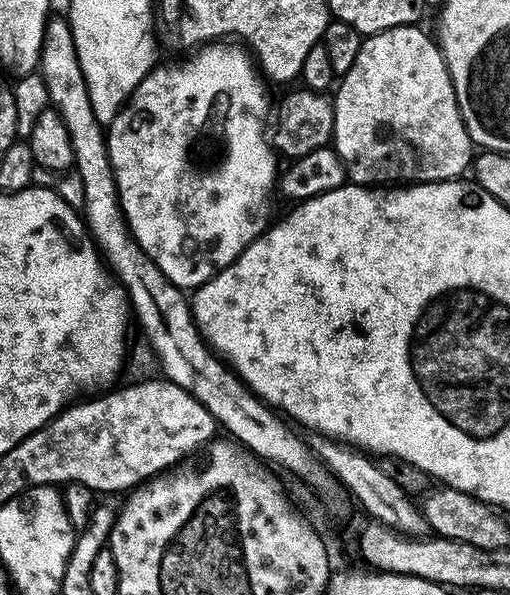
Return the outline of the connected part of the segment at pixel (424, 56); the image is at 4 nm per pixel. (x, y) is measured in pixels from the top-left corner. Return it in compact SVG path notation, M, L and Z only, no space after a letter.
M412 25L409 27L394 27L388 31L378 31L375 35L364 38L361 45L361 53L357 53L357 61L353 61L353 69L346 71L334 92L335 101L335 133L333 146L337 154L343 158L343 164L347 167L347 178L355 185L410 185L413 183L436 183L442 179L458 179L464 174L463 171L472 166L473 144L467 126L457 105L455 90L451 84L451 74L447 68L447 62L443 59L443 52L439 50L439 44L434 38L431 39L422 31L422 26Z

